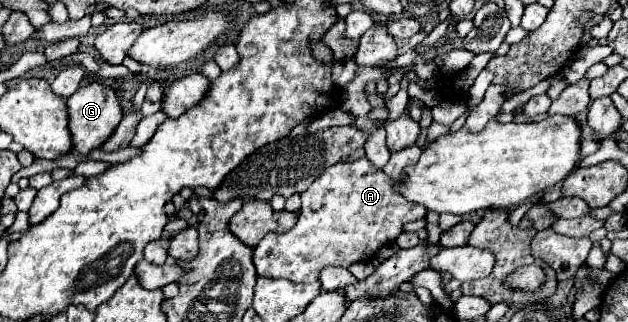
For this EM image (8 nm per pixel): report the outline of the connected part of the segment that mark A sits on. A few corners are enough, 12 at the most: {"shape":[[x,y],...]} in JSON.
{"shape":[[366,157],[326,169],[296,225],[268,233],[262,277],[318,281],[424,219]]}

